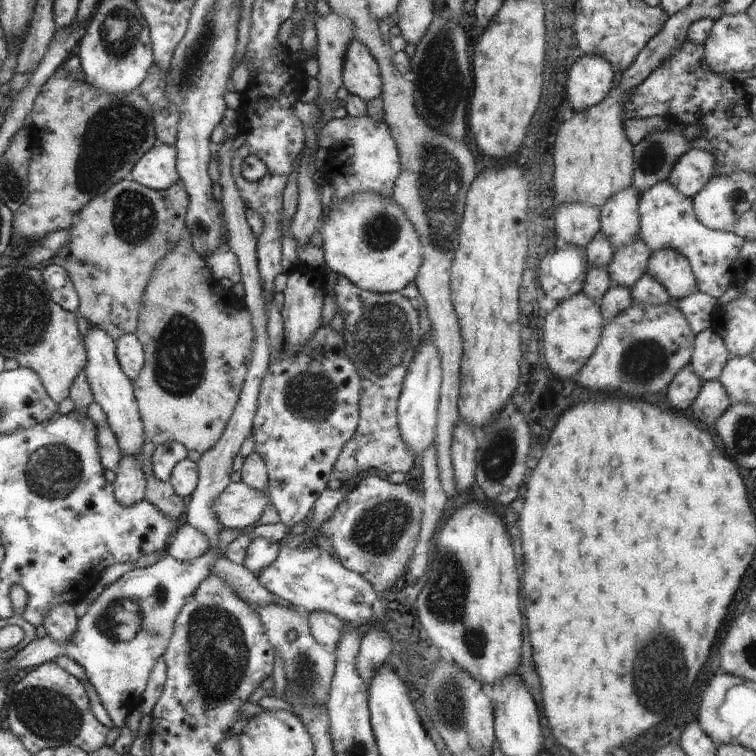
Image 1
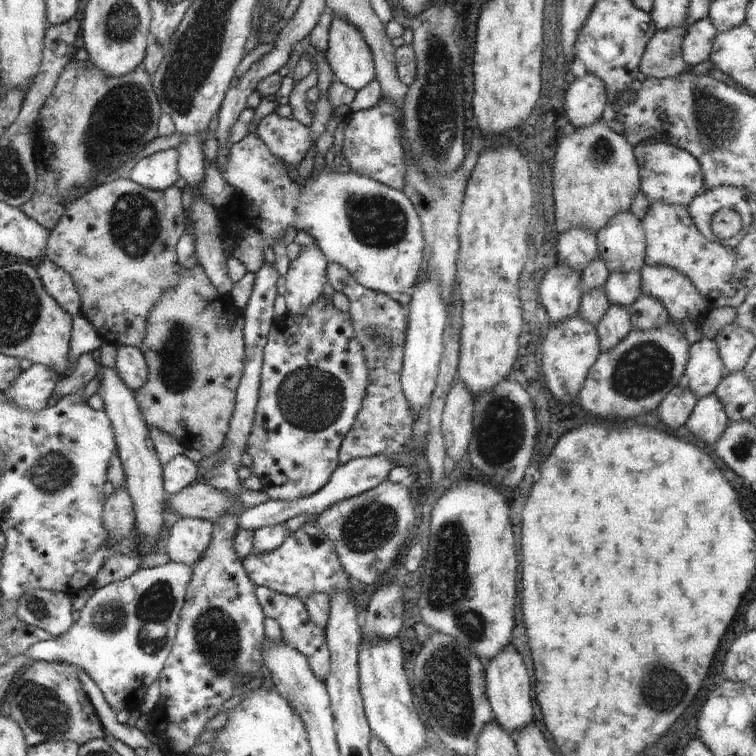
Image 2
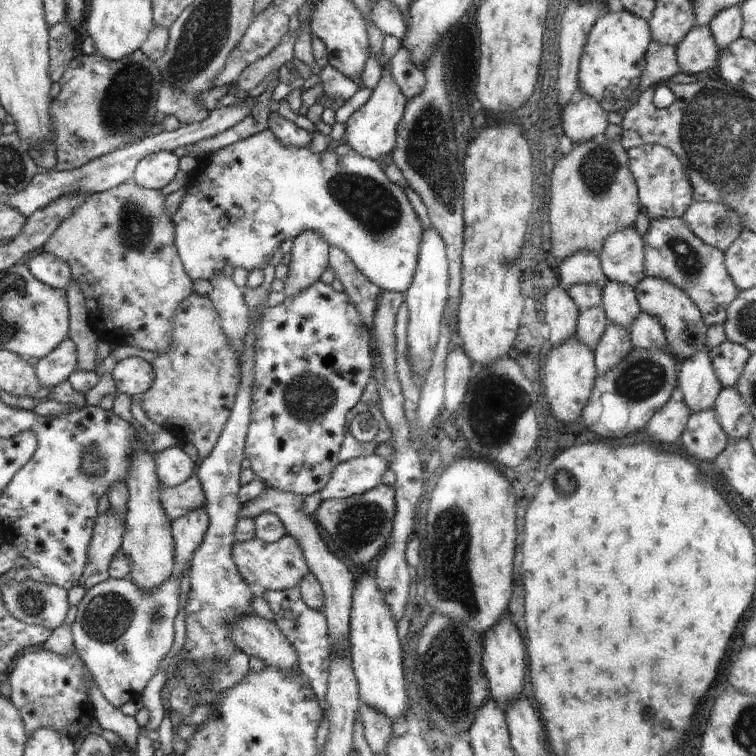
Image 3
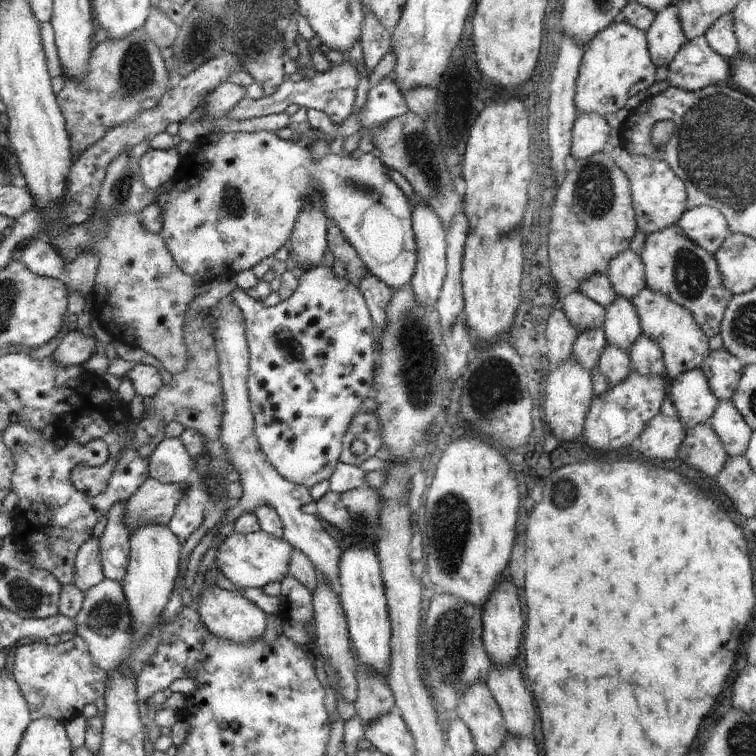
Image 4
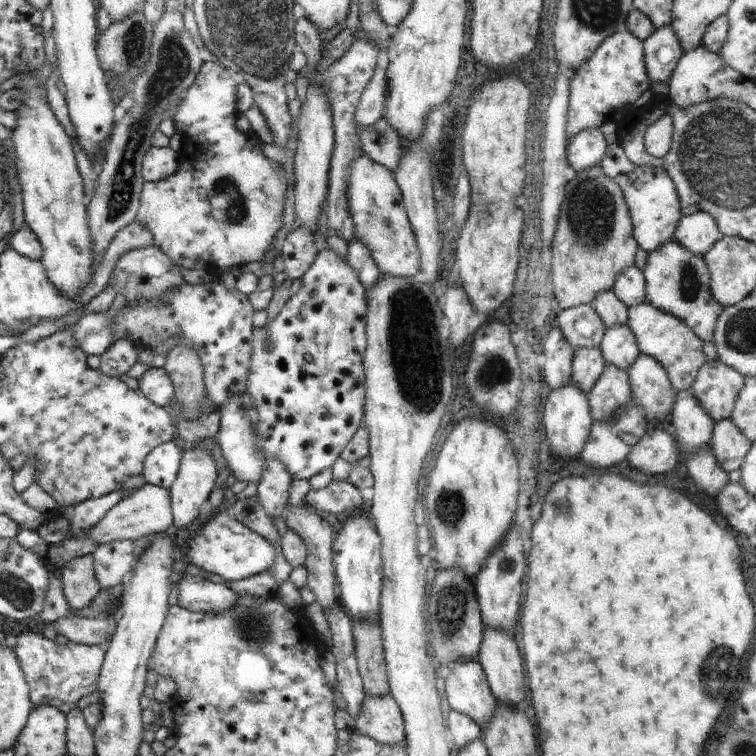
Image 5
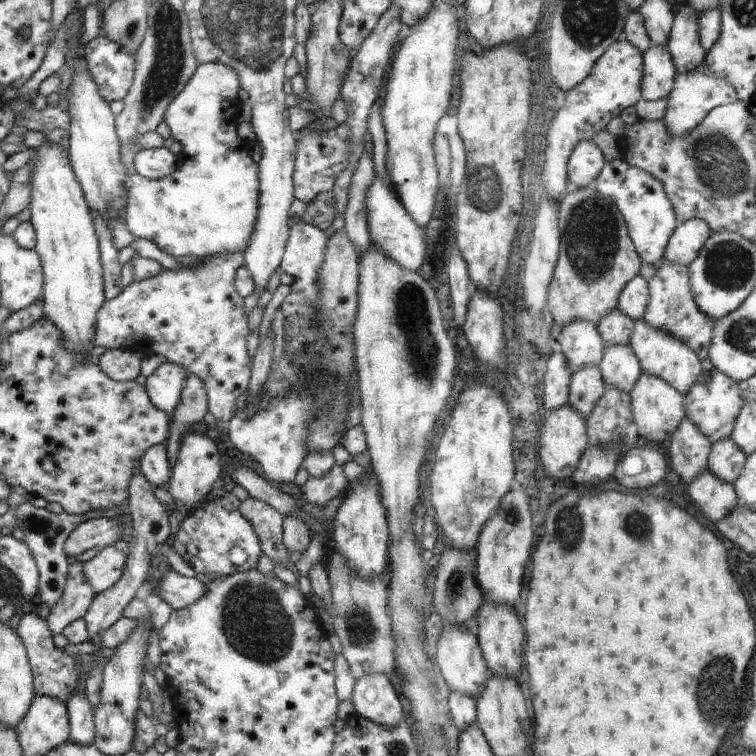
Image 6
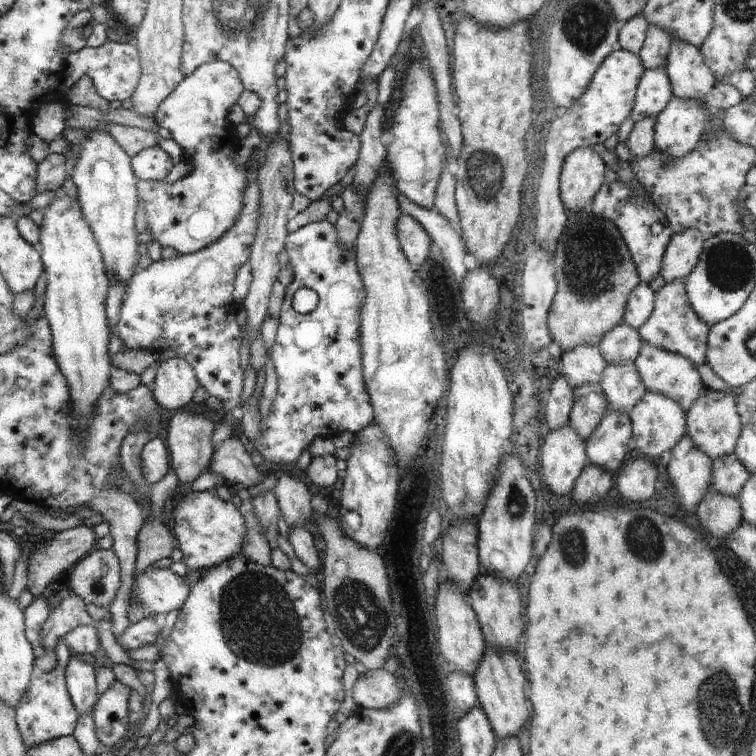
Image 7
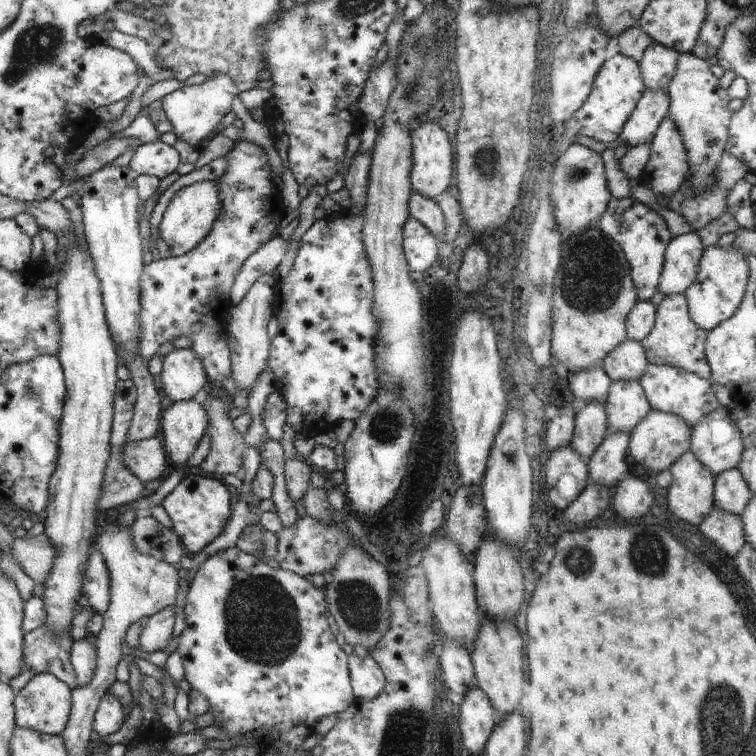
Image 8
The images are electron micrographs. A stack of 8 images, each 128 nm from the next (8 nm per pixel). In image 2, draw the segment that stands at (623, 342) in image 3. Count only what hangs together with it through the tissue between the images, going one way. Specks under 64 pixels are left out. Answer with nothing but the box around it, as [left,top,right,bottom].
[595,305,634,352]

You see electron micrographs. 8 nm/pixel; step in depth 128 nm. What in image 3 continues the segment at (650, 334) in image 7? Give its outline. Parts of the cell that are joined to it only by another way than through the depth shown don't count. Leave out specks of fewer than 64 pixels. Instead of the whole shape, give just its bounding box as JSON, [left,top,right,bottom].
[643,217,741,326]

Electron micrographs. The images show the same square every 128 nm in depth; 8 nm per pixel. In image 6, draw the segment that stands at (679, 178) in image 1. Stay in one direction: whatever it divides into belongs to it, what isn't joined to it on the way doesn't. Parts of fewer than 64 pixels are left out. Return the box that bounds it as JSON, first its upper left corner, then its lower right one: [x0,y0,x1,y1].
[593,159,678,266]

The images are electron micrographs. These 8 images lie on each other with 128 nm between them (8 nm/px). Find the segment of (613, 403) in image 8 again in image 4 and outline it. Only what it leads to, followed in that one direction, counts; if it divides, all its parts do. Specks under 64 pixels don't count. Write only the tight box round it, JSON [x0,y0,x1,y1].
[603,294,641,352]

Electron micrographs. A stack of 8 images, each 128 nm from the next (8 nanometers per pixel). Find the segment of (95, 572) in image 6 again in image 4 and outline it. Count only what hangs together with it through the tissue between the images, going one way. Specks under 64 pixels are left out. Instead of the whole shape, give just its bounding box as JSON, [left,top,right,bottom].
[100,500,130,582]

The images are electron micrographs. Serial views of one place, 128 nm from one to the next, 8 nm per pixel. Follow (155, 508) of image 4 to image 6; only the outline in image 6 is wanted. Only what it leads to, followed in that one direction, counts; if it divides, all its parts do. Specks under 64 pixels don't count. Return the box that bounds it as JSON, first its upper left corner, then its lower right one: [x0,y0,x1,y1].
[63,518,120,560]

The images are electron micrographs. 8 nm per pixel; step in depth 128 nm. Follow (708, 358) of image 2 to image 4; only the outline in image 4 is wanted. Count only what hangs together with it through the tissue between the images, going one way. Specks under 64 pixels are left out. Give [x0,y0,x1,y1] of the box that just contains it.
[670,368,718,429]

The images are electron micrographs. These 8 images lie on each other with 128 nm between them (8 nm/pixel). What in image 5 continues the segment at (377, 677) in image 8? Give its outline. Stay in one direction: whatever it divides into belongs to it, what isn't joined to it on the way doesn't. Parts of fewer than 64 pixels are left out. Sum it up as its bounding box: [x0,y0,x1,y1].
[355,693,405,745]

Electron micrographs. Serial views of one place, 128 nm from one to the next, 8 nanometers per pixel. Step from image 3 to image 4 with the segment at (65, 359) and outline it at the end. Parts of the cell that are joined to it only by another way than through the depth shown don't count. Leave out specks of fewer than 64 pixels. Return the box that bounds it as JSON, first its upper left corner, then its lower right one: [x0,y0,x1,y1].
[52,327,96,368]

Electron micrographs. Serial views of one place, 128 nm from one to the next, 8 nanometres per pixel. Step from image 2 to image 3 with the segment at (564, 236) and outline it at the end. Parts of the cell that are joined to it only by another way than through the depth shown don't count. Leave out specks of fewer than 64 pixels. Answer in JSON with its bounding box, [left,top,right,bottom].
[559,251,608,292]

